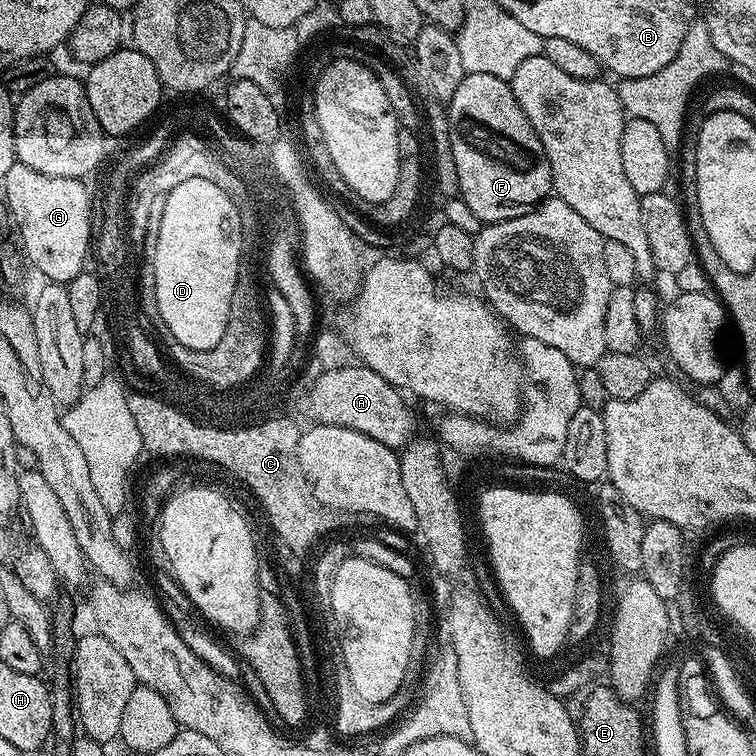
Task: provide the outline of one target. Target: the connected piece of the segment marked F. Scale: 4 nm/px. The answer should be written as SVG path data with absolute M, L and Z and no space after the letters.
M467 73L454 90L454 98L447 101L448 129L450 130L450 150L460 165L459 199L474 210L474 214L484 224L497 224L510 218L526 214L542 201L549 199L552 187L552 171L542 150L542 142L530 126L530 118L522 114L518 98L514 98L509 81L494 77L493 74Z

